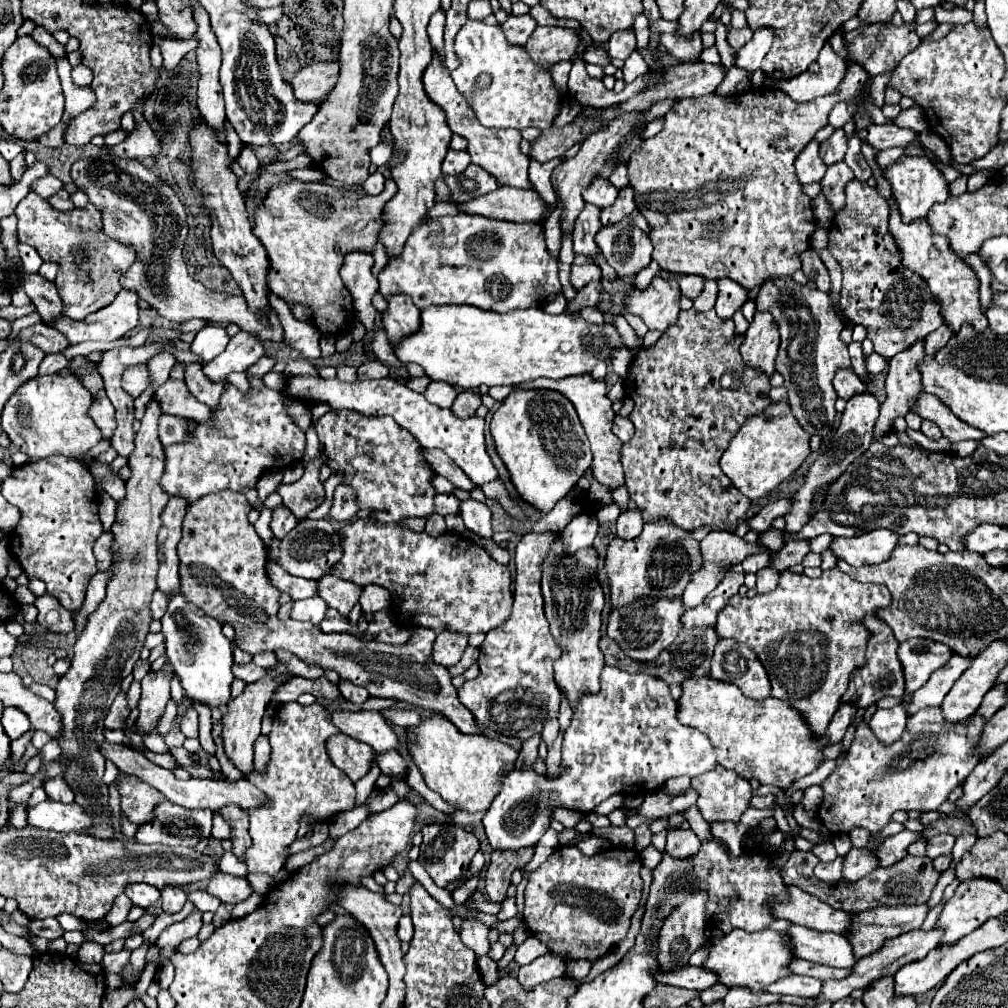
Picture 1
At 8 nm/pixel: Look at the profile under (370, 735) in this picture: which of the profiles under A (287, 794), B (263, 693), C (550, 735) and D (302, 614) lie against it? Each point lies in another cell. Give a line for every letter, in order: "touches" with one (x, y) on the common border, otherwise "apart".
A: touches (333, 720)
B: apart
C: apart
D: apart

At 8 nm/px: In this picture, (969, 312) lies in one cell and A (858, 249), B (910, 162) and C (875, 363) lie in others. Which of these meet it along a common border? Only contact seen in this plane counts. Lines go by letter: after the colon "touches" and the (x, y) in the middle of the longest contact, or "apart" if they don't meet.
A: touches (899, 258)
B: touches (897, 202)
C: apart

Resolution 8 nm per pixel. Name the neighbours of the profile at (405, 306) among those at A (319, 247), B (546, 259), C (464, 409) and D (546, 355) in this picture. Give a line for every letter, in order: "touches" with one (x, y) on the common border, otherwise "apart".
A: apart
B: touches (409, 297)
C: apart
D: touches (414, 333)

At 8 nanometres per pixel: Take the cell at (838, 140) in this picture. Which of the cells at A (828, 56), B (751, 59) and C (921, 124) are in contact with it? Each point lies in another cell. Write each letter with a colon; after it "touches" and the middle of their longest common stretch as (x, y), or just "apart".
A: apart
B: apart
C: apart

